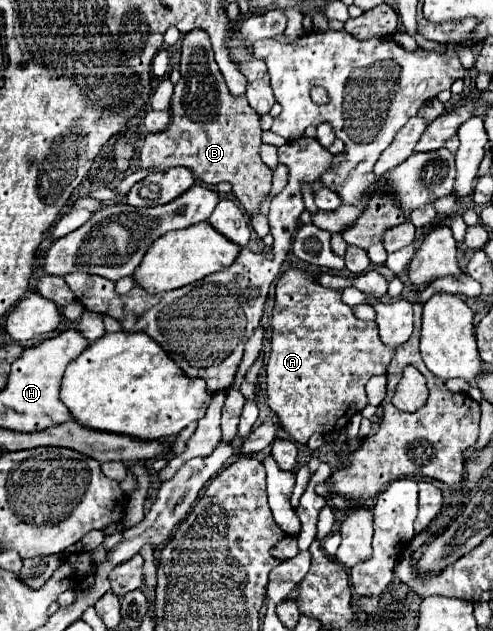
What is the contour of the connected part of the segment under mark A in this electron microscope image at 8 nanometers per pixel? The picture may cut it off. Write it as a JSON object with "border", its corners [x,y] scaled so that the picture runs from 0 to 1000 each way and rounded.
{"border":[[[588,425],[560,453],[560,482],[552,491],[552,558],[540,580],[540,621],[544,643],[568,666],[576,685],[600,700],[625,704],[633,688],[690,685],[710,662],[738,650],[742,605],[763,593],[783,593],[783,583],[799,564],[799,555],[779,548],[767,532],[763,510],[726,507],[714,488],[690,475],[686,460],[665,460],[637,447],[629,431]]]}

